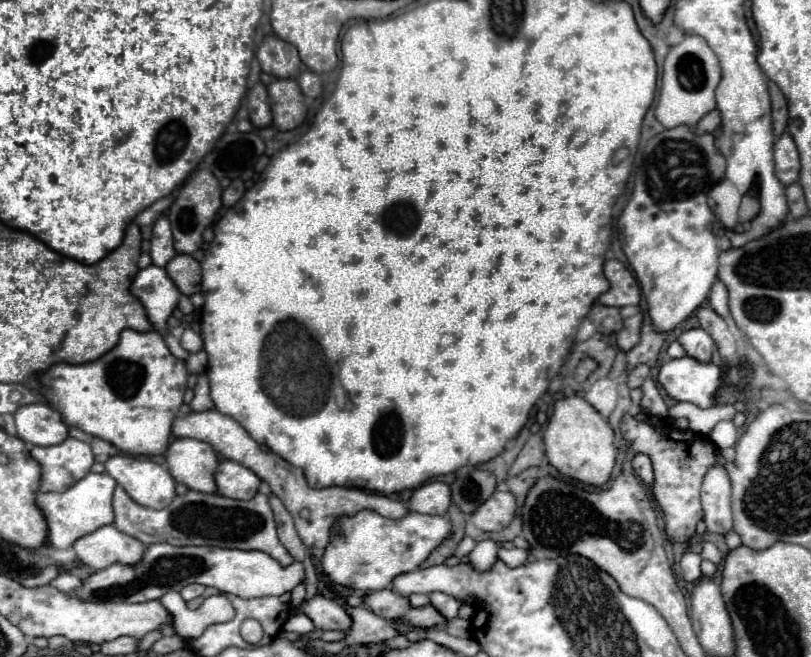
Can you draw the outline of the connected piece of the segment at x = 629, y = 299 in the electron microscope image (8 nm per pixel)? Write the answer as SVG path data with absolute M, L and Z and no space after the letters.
M608 259L604 263L604 275L610 283L610 289L598 297L602 305L624 307L624 305L638 305L640 301L640 287L632 273L624 267L624 263L616 259Z

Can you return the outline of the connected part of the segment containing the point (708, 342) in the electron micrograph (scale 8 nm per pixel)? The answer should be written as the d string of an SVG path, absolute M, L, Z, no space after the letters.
M700 327L688 329L688 331L684 331L678 337L678 341L686 349L686 355L688 357L694 357L694 359L698 359L702 363L708 363L712 359L714 341L712 341L712 337L704 329L700 329Z

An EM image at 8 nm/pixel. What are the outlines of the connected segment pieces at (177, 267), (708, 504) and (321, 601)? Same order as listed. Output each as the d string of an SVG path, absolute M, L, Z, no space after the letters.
M176 255L166 265L166 271L180 289L180 293L188 297L200 293L200 263L192 255Z
M714 465L704 477L702 509L704 509L704 523L710 533L728 535L732 531L730 481L724 467L720 465Z
M316 595L306 605L300 605L300 611L306 613L316 629L322 631L348 631L352 627L352 617L346 609L328 595Z

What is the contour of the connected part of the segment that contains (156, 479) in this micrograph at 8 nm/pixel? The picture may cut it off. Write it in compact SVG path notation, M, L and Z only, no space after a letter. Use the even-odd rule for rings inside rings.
M114 455L106 461L106 473L142 507L164 509L174 499L176 481L158 463L142 457ZM126 459L126 461L116 461Z

